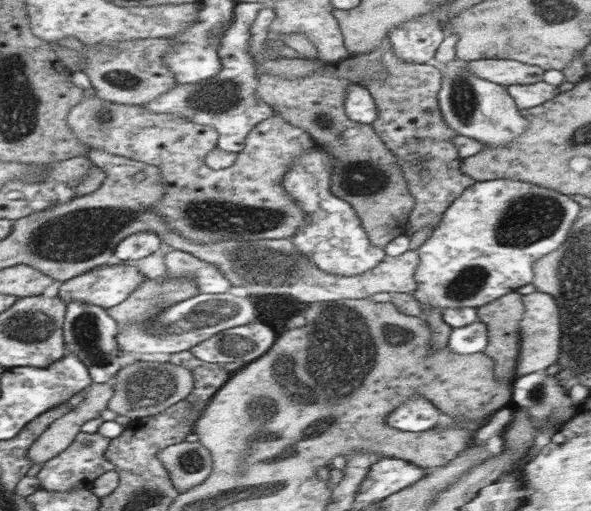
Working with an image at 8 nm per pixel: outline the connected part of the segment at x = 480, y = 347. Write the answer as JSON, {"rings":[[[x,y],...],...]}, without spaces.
{"rings":[[[474,322],[464,328],[451,329],[448,347],[455,353],[484,352],[488,344],[487,326],[484,322]]]}

